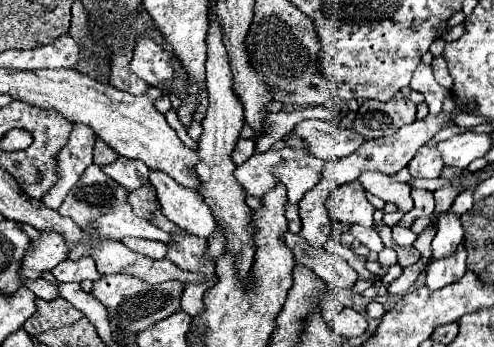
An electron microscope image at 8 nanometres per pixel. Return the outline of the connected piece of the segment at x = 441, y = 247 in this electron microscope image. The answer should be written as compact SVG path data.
M454 214L440 216L438 232L432 240L432 256L428 258L426 266L430 264L430 260L438 260L442 256L452 256L458 250L458 244L462 244L462 240L464 240L464 232L462 232L458 216L454 216Z

